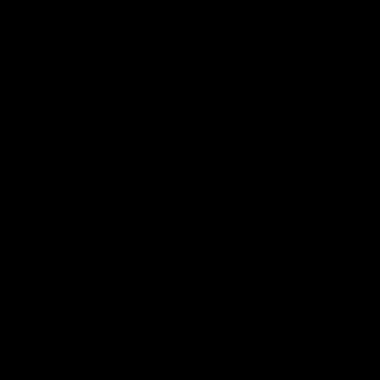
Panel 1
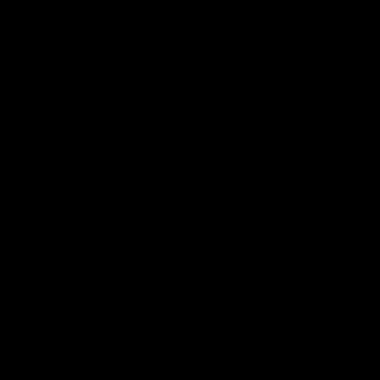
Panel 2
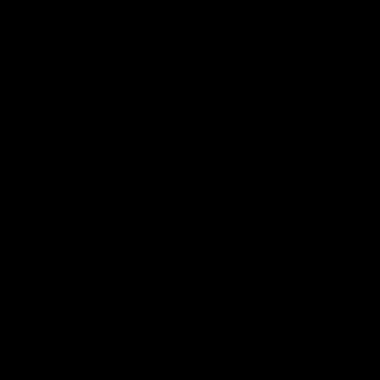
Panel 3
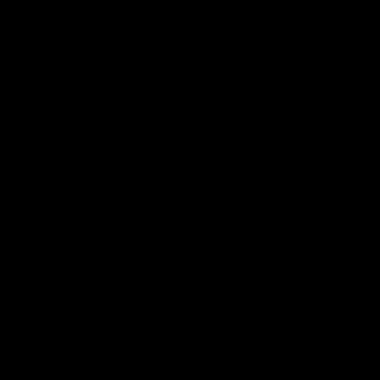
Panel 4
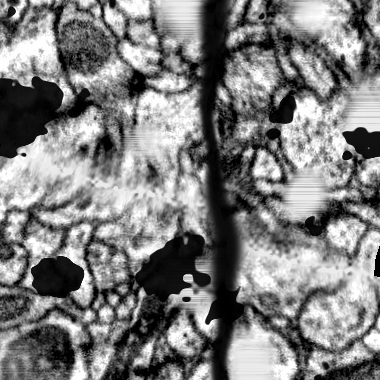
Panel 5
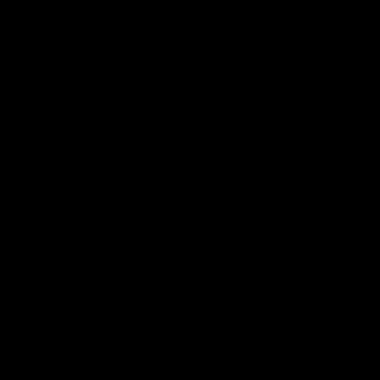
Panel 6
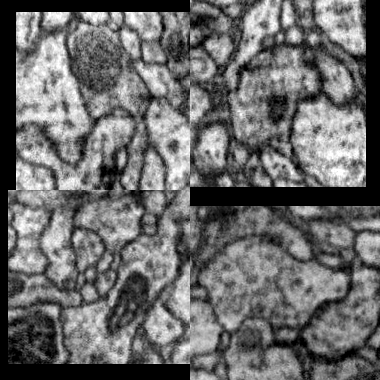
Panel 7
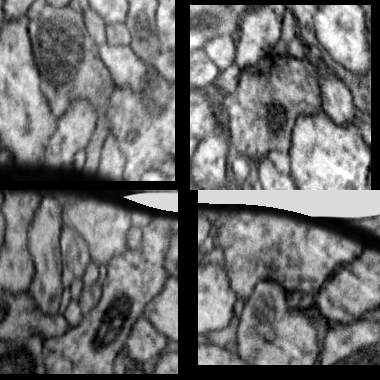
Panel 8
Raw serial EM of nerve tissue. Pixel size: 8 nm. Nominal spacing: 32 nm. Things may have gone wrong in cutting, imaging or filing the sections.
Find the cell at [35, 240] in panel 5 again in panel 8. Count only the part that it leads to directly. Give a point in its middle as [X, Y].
[14, 264]

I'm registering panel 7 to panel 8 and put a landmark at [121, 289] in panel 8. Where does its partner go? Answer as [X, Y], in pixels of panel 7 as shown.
[136, 272]

